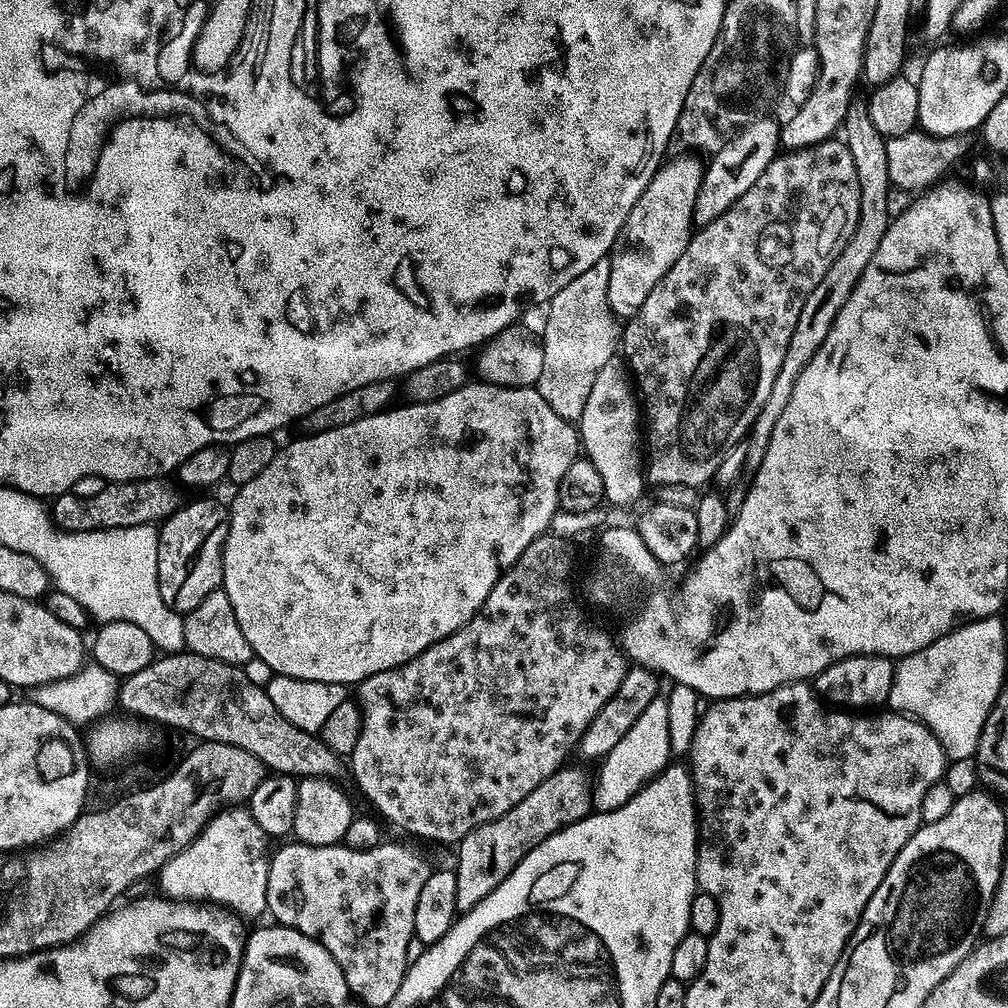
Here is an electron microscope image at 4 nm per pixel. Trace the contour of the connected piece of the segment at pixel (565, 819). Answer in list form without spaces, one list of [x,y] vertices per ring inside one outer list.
[[[562,766],[550,778],[546,778],[518,806],[506,810],[498,818],[478,826],[470,834],[466,834],[463,840],[459,841],[460,857],[456,860],[454,871],[456,873],[456,906],[457,909],[467,910],[473,908],[486,894],[490,894],[498,887],[503,880],[516,869],[516,863],[523,858],[530,850],[537,848],[546,838],[550,838],[556,832],[577,824],[580,820],[586,819],[594,808],[594,780],[588,777],[580,768],[568,768]]]

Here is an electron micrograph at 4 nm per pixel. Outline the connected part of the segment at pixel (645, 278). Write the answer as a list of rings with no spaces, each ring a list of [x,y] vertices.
[[[680,156],[661,163],[654,178],[642,190],[634,210],[630,210],[623,235],[628,236],[628,248],[613,247],[610,253],[610,286],[608,301],[613,312],[620,318],[631,318],[646,302],[646,294],[658,286],[660,279],[678,262],[682,250],[686,250],[692,238],[695,199],[699,184],[705,178],[705,165],[696,156]]]

